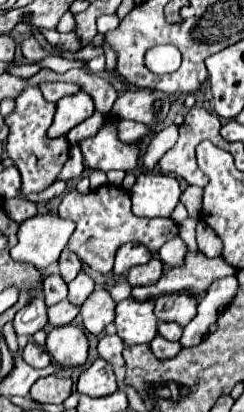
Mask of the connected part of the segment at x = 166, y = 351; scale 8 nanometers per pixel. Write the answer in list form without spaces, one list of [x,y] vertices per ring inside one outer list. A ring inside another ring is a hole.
[[[157,335],[151,343],[149,343],[149,349],[153,351],[155,357],[159,359],[169,359],[173,355],[177,355],[181,351],[181,343],[179,341],[167,341],[163,339],[161,335]]]

